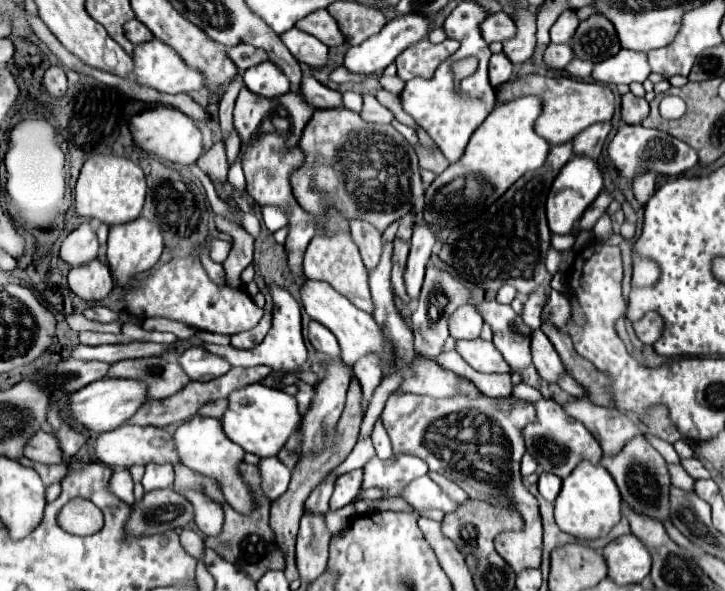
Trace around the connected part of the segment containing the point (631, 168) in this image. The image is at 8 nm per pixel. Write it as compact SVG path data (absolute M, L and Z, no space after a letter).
M623 124L617 130L615 138L611 140L609 158L619 168L621 176L625 176L625 178L635 178L647 170L655 170L665 176L677 176L677 174L693 168L699 162L697 152L691 150L689 144L685 144L683 140L673 138L671 134L665 134L661 130L651 130L651 128L643 128L643 126L629 126L629 124Z

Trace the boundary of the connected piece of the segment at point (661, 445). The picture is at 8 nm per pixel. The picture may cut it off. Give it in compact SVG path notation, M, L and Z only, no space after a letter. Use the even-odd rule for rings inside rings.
M647 436L647 440L649 440L651 446L667 460L667 464L679 464L679 462L681 462L679 456L677 456L677 452L675 452L675 448L673 448L671 444L667 444L667 442L663 442L663 440L655 438L655 436Z

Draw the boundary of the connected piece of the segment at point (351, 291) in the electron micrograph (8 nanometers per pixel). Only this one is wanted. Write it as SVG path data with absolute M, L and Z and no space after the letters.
M337 234L333 238L321 238L321 236L313 238L311 244L307 246L303 268L311 280L323 280L331 284L337 292L341 292L357 308L361 308L367 314L373 314L373 300L369 294L369 284L367 284L367 268L361 262L359 250L349 234Z

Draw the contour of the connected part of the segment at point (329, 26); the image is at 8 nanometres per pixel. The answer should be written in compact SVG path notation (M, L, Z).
M317 10L315 14L309 14L307 18L299 20L295 26L299 30L315 36L317 40L321 40L327 46L339 46L345 42L343 34L337 28L335 18L327 10Z

